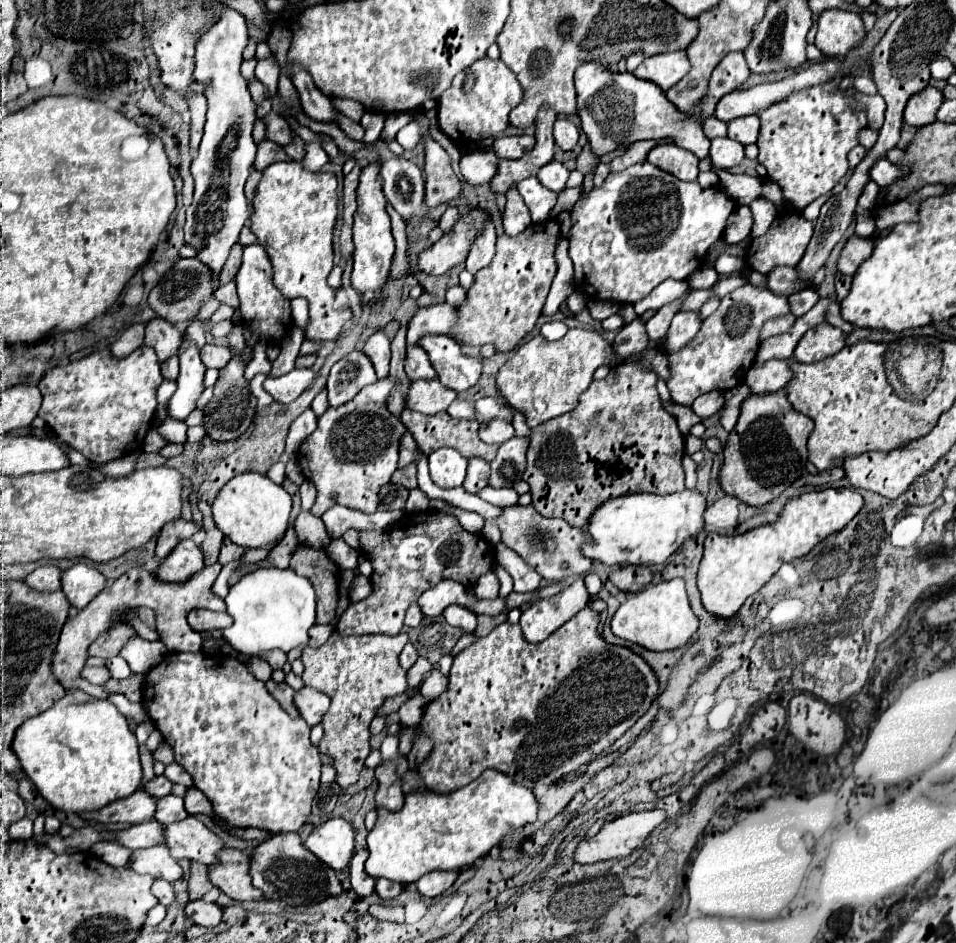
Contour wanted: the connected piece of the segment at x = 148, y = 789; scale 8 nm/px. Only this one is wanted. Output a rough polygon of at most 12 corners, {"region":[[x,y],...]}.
{"region":[[165,775],[153,777],[143,785],[145,793],[159,799],[171,793]]}

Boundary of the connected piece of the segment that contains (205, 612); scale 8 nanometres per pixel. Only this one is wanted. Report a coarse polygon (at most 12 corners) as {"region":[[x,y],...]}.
{"region":[[193,609],[187,617],[193,631],[213,633],[233,625],[229,613]]}

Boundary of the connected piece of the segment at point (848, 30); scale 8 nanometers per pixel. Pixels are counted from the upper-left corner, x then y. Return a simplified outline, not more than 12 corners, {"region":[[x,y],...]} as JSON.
{"region":[[825,9],[815,45],[847,55],[865,35],[859,13]]}

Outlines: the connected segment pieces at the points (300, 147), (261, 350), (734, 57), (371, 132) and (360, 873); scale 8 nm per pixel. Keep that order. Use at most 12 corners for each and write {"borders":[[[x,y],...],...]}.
{"borders":[[[293,131],[293,143],[285,147],[285,153],[293,161],[305,157],[305,141]],[[267,343],[253,347],[253,359],[245,369],[251,381],[257,373],[269,373],[271,363],[265,357]],[[741,51],[727,53],[709,81],[709,95],[693,115],[713,117],[717,101],[749,77]],[[365,113],[365,145],[379,139],[385,117],[381,113]],[[361,849],[349,863],[351,885],[361,897],[375,891],[375,879],[363,869],[369,851]]]}

